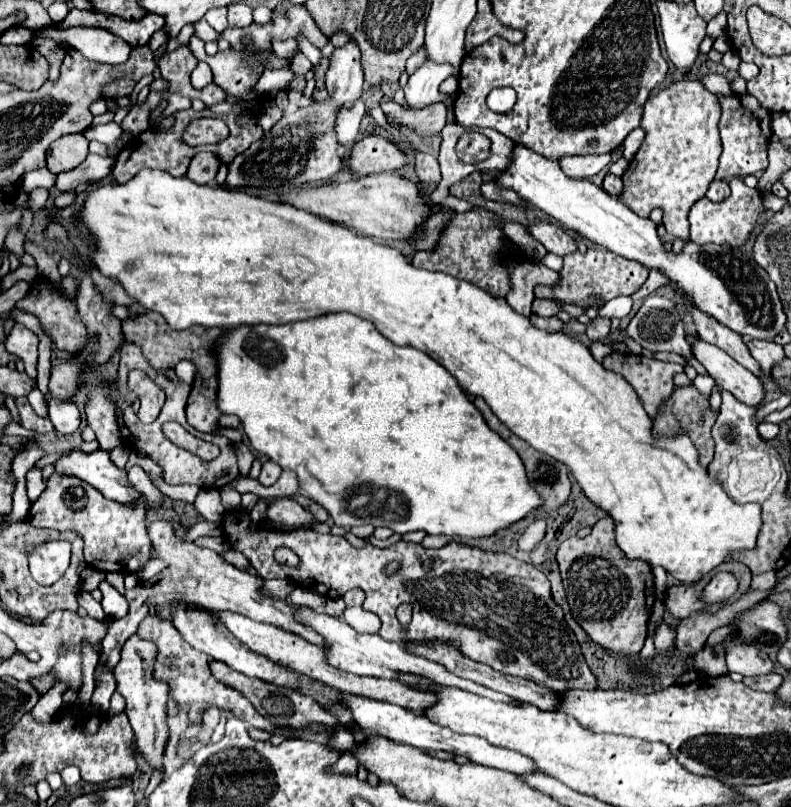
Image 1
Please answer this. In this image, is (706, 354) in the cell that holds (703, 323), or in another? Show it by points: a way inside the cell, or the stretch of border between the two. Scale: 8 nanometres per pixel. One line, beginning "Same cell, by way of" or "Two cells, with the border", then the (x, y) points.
Two cells, with the border (698, 337), (702, 341), (716, 345), (717, 348), (725, 351), (740, 365), (749, 369), (756, 377), (761, 379)

